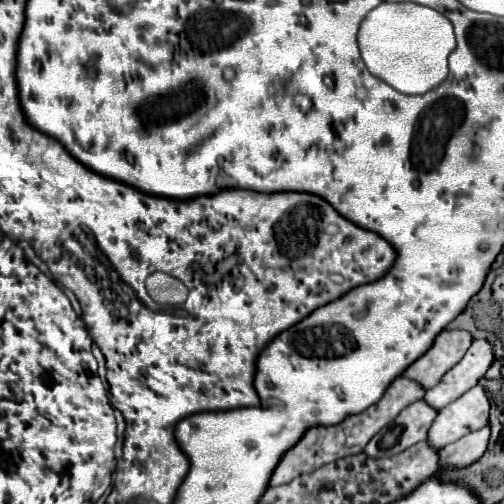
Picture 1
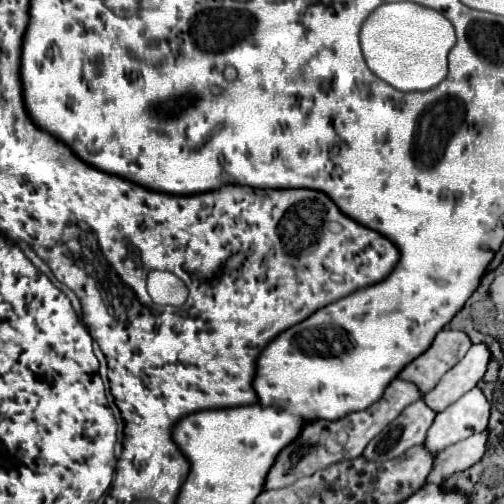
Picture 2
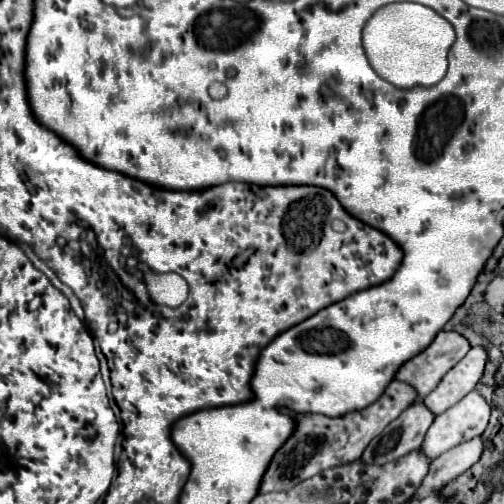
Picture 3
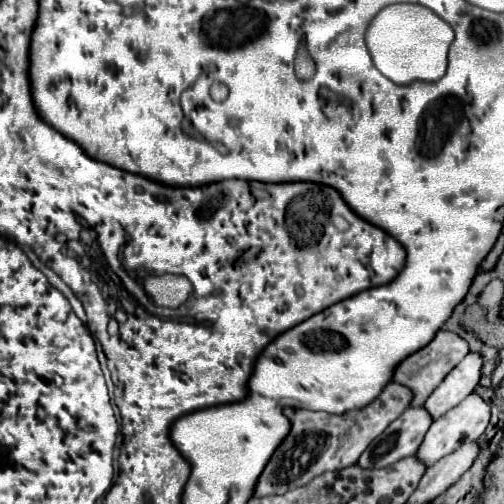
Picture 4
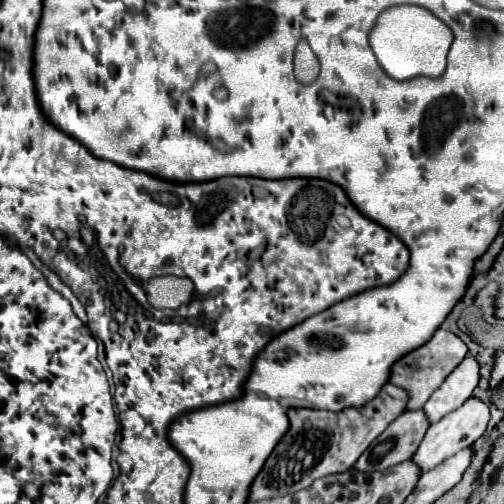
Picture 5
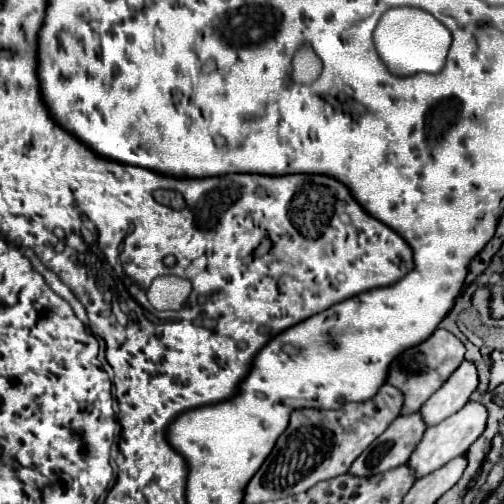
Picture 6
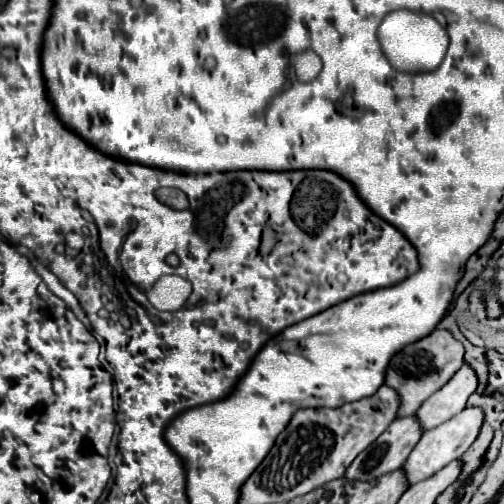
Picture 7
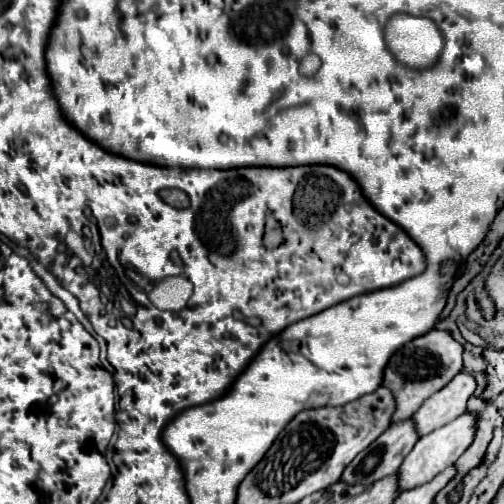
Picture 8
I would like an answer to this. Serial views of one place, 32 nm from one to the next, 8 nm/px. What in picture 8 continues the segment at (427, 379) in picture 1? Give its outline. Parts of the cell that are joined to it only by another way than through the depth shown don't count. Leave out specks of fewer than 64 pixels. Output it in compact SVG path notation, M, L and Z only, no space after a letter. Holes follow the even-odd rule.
M436 328L394 352L384 370L384 386L388 386L396 398L396 412L392 420L398 422L404 418L412 418L426 398L444 388L462 370L462 352L462 344L456 342L450 332L442 332Z

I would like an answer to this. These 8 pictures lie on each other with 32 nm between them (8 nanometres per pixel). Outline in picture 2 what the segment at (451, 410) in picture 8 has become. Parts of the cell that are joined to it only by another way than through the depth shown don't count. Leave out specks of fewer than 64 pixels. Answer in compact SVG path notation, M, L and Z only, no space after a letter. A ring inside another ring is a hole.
M484 342L472 344L466 356L454 368L450 368L450 372L440 380L440 384L436 384L436 388L432 388L432 392L424 396L424 402L434 412L442 412L482 380L490 358L492 354Z

